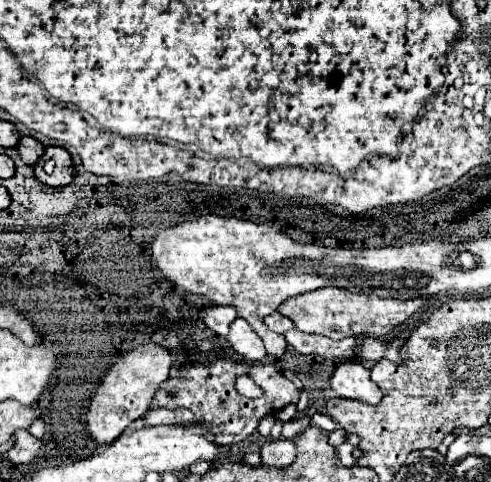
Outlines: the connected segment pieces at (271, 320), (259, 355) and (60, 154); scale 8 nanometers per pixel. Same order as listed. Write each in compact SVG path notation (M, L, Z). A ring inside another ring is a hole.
M272 312L270 316L264 318L264 322L266 322L266 326L268 326L270 330L274 330L274 332L278 332L278 334L284 334L286 330L290 330L290 328L294 326L292 320L286 318L286 316L282 316L280 312Z
M236 318L230 324L228 342L236 354L240 354L246 362L260 362L266 356L264 342L258 338L258 334L250 328L250 324L244 318Z
M46 146L44 148L44 156L36 162L34 166L34 176L48 184L48 186L66 186L72 182L72 176L74 176L74 168L72 168L72 158L70 154L64 150L64 148L58 148L58 146ZM46 160L54 160L56 166L54 166L54 172L52 174L46 174L42 172L42 164Z

